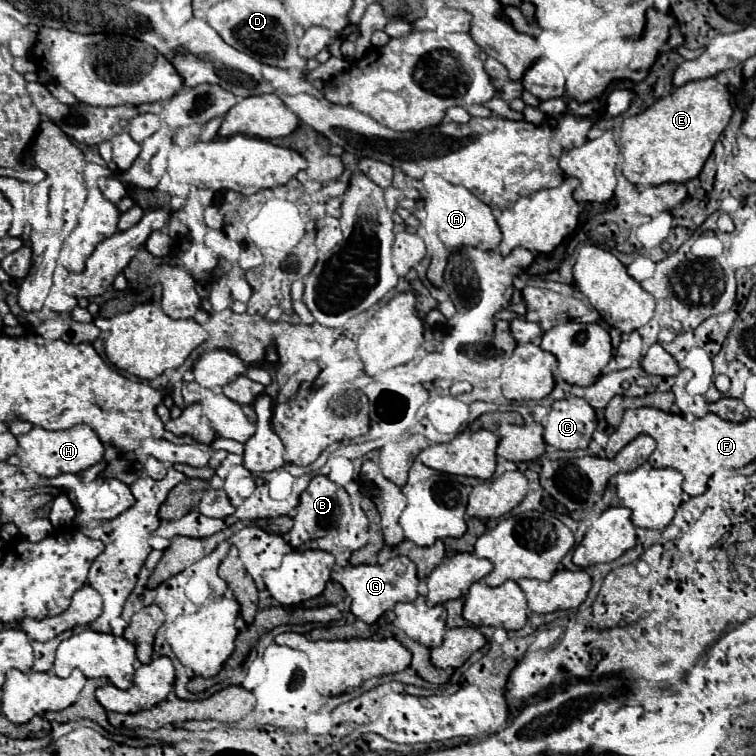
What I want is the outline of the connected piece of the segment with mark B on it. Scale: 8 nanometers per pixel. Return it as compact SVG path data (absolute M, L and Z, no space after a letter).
M314 476L308 484L308 488L300 494L300 502L298 502L298 508L296 508L296 514L294 514L294 526L292 530L288 532L288 544L292 548L300 548L304 542L308 540L316 540L316 538L322 538L326 536L330 530L338 528L338 522L340 518L344 516L344 510L348 508L350 512L350 498L348 498L348 492L330 482L326 476Z

